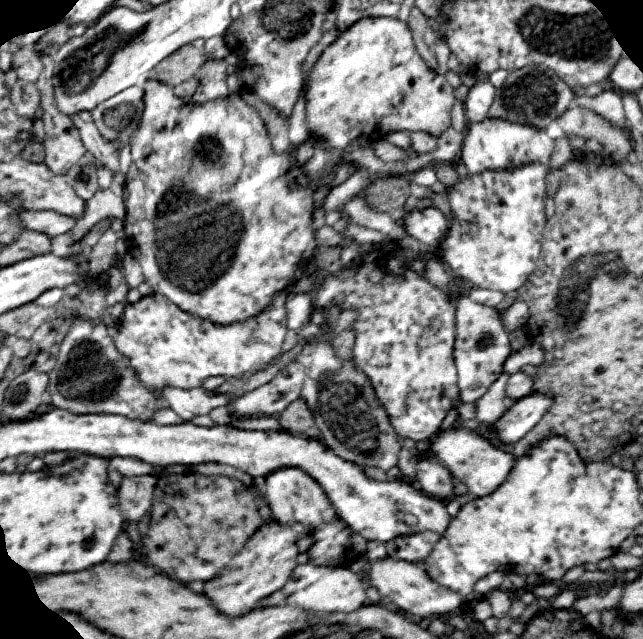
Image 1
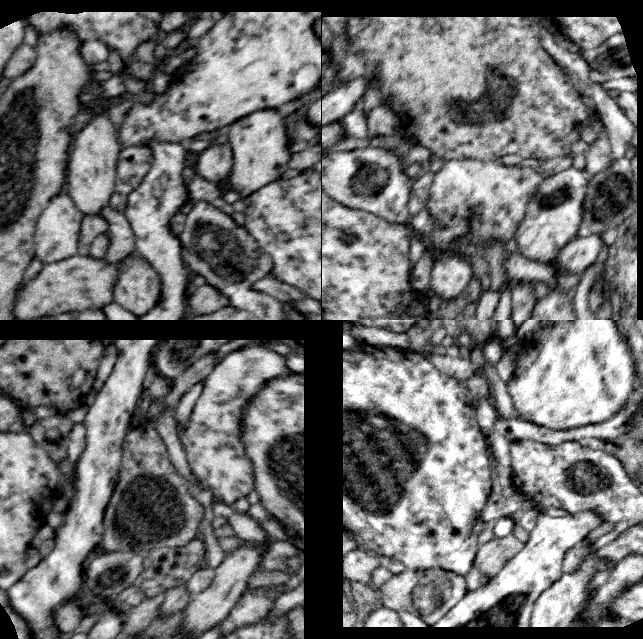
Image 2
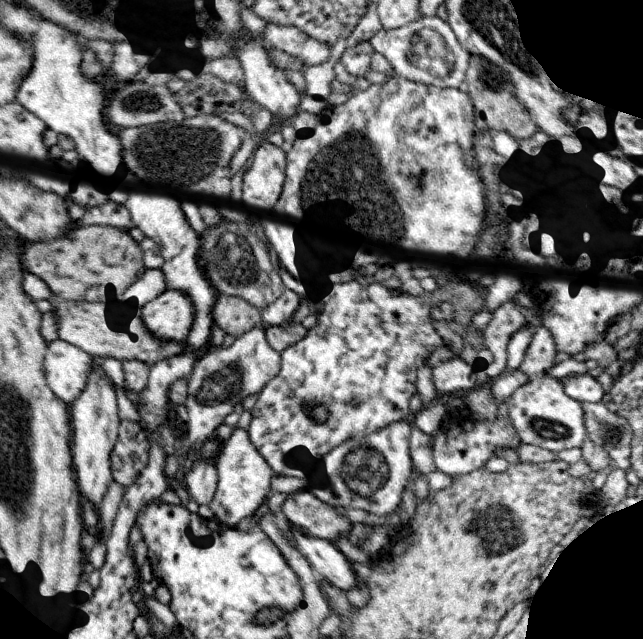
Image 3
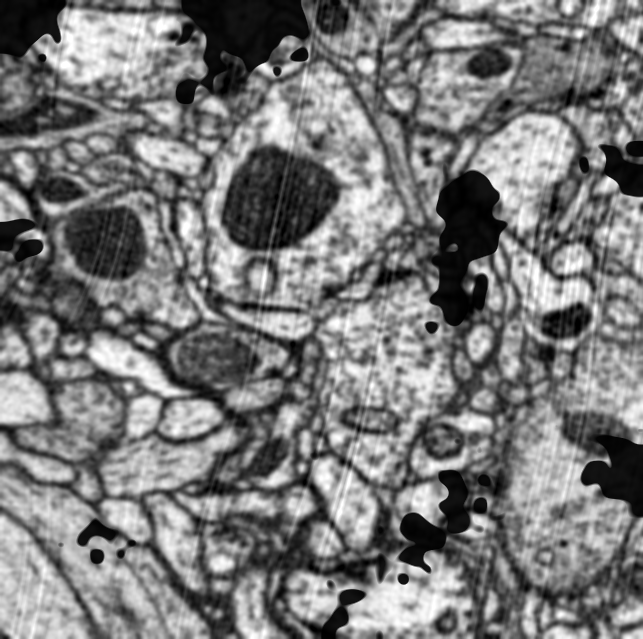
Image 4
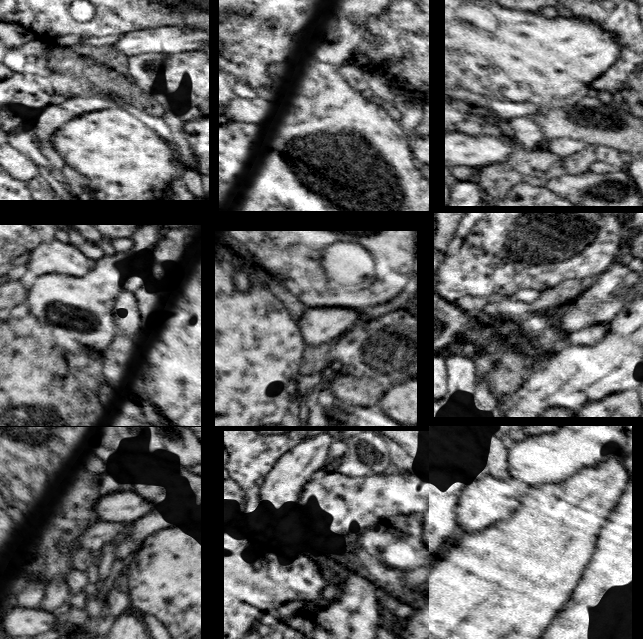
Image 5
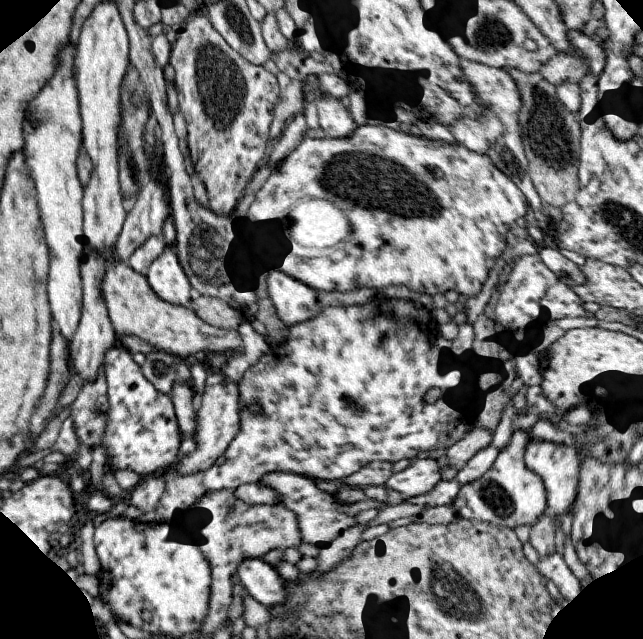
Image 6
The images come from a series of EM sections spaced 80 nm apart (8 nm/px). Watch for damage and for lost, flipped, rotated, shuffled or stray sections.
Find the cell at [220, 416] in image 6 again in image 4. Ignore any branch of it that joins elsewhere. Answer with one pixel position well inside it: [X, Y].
[347, 503]

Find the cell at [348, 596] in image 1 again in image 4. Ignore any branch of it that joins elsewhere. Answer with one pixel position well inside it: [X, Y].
[124, 516]

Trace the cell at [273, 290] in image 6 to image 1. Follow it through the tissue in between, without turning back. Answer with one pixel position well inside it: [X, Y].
[164, 344]

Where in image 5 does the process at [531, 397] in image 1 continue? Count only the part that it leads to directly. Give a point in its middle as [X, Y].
[126, 506]

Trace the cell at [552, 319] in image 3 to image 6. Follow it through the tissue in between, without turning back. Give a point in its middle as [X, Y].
[598, 365]

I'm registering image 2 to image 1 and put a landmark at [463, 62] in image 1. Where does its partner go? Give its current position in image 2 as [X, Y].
[602, 298]

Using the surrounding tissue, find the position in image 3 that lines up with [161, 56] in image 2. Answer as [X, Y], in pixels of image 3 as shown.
[135, 591]

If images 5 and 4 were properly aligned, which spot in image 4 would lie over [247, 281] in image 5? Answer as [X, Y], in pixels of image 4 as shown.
[359, 296]

